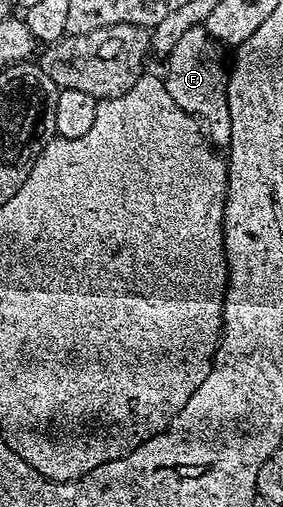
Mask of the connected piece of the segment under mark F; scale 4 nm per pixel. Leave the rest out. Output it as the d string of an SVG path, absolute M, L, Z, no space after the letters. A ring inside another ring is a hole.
M194 25L168 54L165 84L169 95L190 117L195 118L207 135L207 140L216 147L230 146L233 135L233 123L229 115L229 99L227 98L228 62L223 62L224 46L212 39L203 25Z

